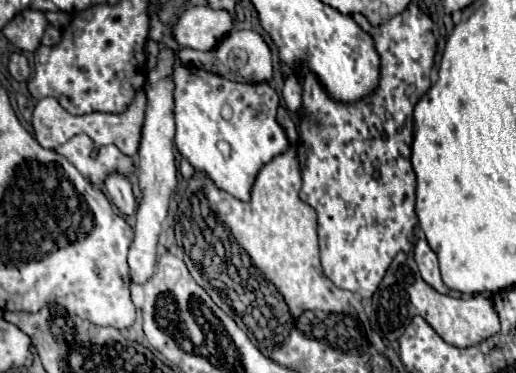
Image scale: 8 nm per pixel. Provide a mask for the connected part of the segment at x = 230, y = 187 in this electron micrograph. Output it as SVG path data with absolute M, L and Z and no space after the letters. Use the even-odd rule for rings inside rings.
M194 65L174 67L174 119L176 119L176 147L196 171L208 173L218 189L248 201L256 173L272 157L288 149L284 129L276 123L278 95L270 85L232 83L216 73L202 71ZM222 107L232 107L230 121L222 117ZM220 141L228 141L228 157L218 149Z

